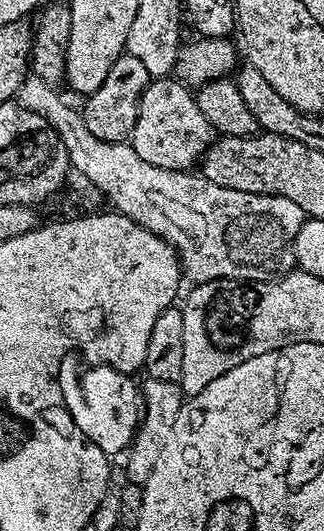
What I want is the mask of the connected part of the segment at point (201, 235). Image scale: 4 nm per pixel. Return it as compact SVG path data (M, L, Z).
M32 73L27 74L26 80L20 85L16 102L22 107L26 107L32 113L36 113L40 117L46 119L48 125L60 137L60 141L64 145L64 149L70 158L70 165L73 170L84 173L84 177L88 181L94 183L95 189L103 196L110 198L110 203L115 212L119 215L126 215L132 221L136 221L144 229L148 229L152 233L156 233L161 239L166 240L178 254L180 271L183 276L186 275L191 280L191 284L207 283L213 279L235 279L241 283L267 283L269 279L276 279L279 275L285 275L287 271L295 266L293 243L303 222L308 218L300 209L300 205L295 205L293 201L288 201L288 197L280 197L279 195L257 195L256 193L240 193L236 189L224 189L224 185L212 185L212 181L208 181L201 173L195 173L193 170L173 171L172 169L160 169L156 165L148 165L148 161L144 161L144 157L140 157L140 153L136 153L136 149L131 147L129 142L113 143L112 141L100 141L98 137L92 137L92 133L88 133L88 129L84 125L81 114L77 110L74 111L57 95L55 88L49 83L45 83L40 77L36 77Z

